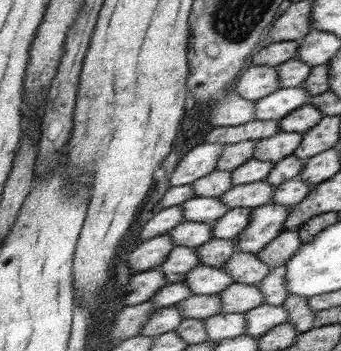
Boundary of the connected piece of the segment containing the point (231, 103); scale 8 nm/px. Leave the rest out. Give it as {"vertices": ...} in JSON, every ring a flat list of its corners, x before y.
{"vertices":[[232,90,209,106,208,123,214,127,246,124,256,118,254,108,256,101,246,100]]}

